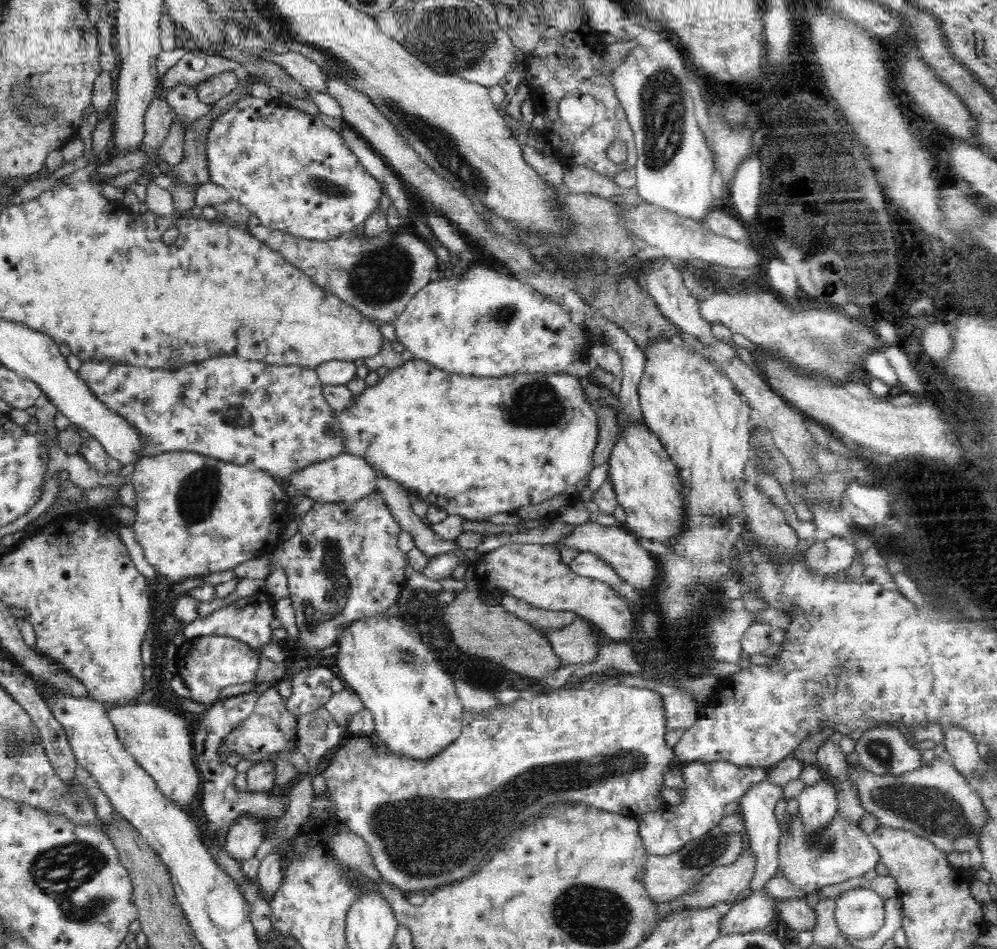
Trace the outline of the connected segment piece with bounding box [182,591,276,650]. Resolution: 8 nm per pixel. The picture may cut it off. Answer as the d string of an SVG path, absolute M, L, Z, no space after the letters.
M259 592L252 596L244 596L234 600L232 604L218 608L201 620L189 622L182 628L186 639L231 639L238 640L252 649L260 650L272 643L272 628L270 622L275 618L274 599L268 592Z

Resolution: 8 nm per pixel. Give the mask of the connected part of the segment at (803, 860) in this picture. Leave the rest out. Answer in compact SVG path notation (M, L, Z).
M799 813L779 820L782 829L780 838L780 860L778 869L782 867L786 878L798 887L802 887L806 893L818 891L820 888L838 884L849 878L864 876L869 870L876 868L880 862L878 849L870 842L867 835L861 828L847 824L841 816L834 816L828 828L813 838L807 838L803 833Z

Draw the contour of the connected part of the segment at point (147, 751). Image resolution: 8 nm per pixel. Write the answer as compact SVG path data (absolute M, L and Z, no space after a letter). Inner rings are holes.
M110 703L110 706L111 709L107 713L113 722L116 735L123 744L124 750L135 757L136 762L152 778L164 798L167 798L168 801L173 802L181 809L192 806L192 802L197 800L196 796L198 796L198 790L200 790L201 774L195 762L193 740L190 738L190 732L184 719L180 715L154 703L122 706L118 703Z

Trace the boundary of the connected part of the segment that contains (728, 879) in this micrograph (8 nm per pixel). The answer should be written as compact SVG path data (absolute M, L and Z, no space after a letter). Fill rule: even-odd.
M752 847L742 850L740 856L732 864L722 865L716 868L716 870L712 870L712 872L704 878L703 882L700 882L696 894L688 894L688 896L678 898L678 900L672 900L672 902L660 903L659 918L656 918L656 922L658 922L660 918L663 918L666 913L674 909L679 909L680 907L688 906L688 909L695 909L712 906L717 902L727 901L728 899L736 901L738 894L744 892L744 890L749 887L755 874L756 862L758 862L758 859L756 859L756 853L752 850Z

